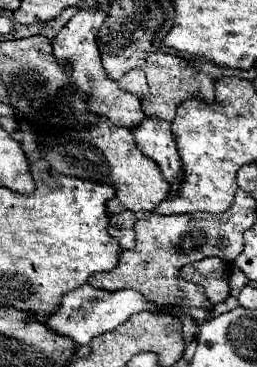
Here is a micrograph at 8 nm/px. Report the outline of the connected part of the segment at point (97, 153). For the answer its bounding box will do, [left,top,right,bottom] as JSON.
[41,118,171,214]

